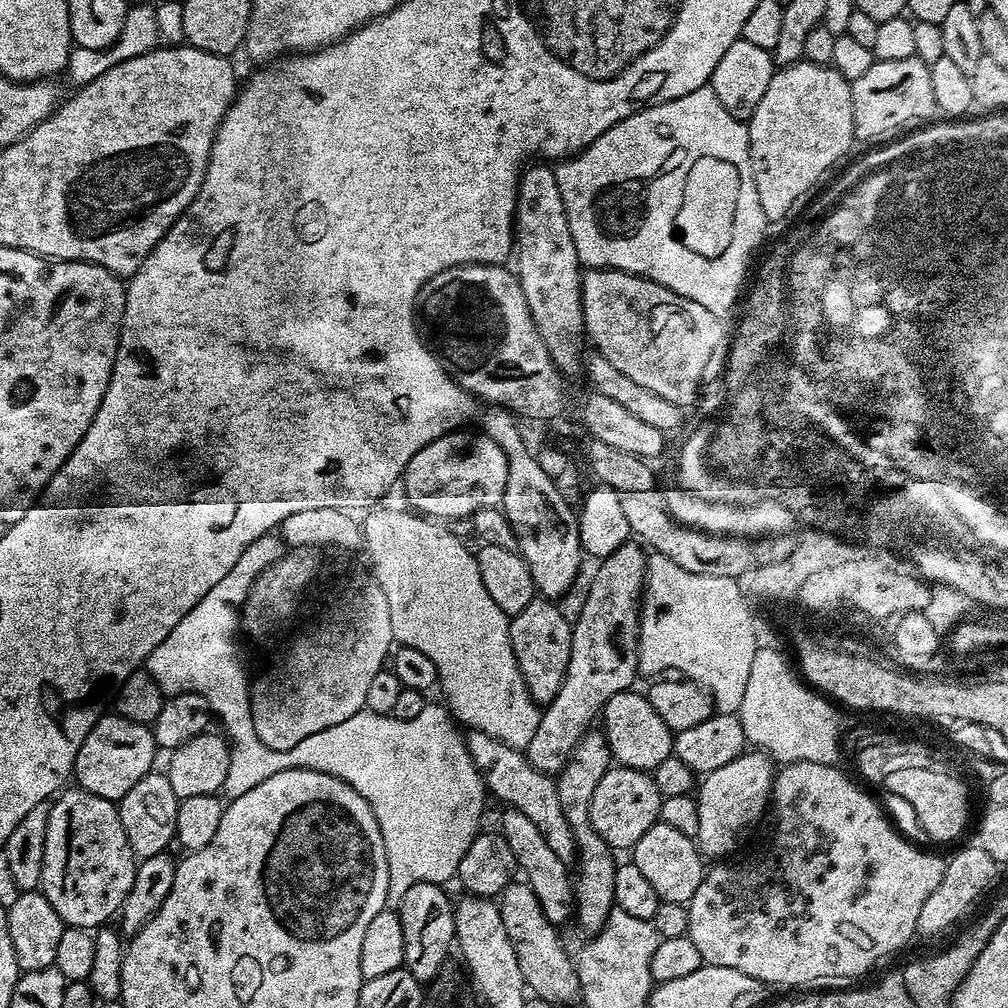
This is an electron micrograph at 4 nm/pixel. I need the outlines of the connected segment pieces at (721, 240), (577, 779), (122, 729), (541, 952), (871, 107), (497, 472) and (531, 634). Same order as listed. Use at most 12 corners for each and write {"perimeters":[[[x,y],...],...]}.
{"perimeters":[[[711,86],[554,171],[585,269],[721,318],[770,221]],[[590,730],[555,777],[576,839],[575,923],[603,930],[615,905],[614,850],[590,822],[613,763]],[[101,715],[80,743],[75,783],[119,802],[158,745],[149,725]],[[533,888],[498,897],[527,989],[554,1006],[579,997],[576,962]],[[876,60],[851,81],[854,134],[879,146],[938,112],[930,67]],[[453,430],[404,468],[417,513],[441,522],[501,503],[508,460]],[[555,599],[511,617],[528,692],[547,706],[568,677],[573,623]]]}

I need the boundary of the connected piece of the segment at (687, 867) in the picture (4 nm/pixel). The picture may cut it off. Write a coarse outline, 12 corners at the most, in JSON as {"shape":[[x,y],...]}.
{"shape":[[659,822],[630,860],[660,900],[687,904],[706,871],[695,839]]}

